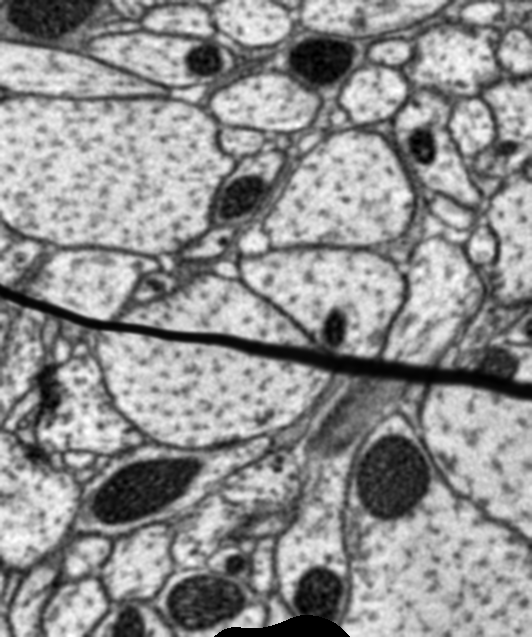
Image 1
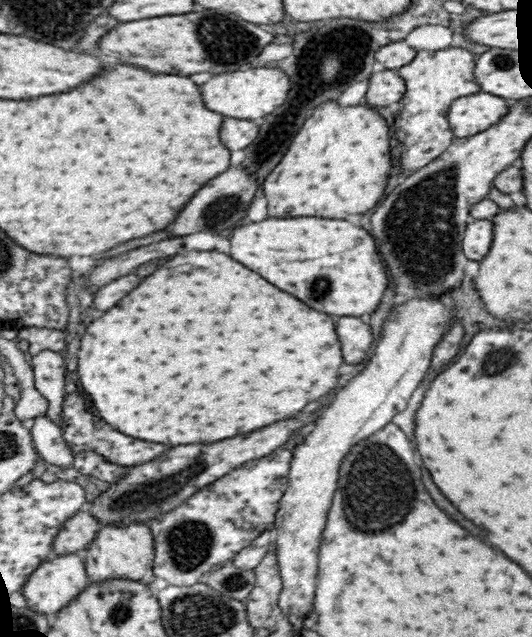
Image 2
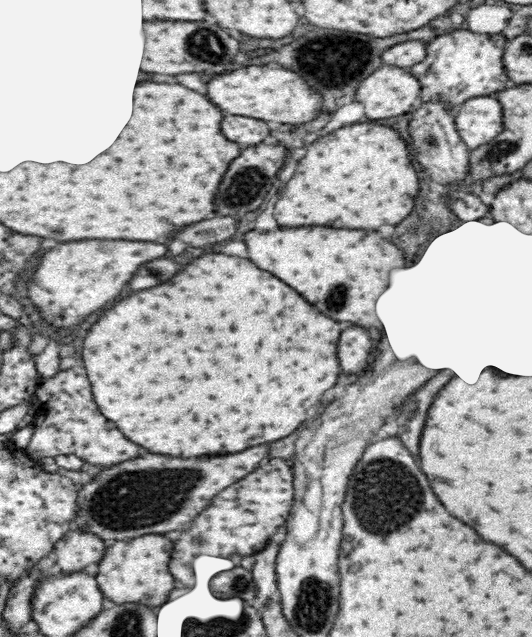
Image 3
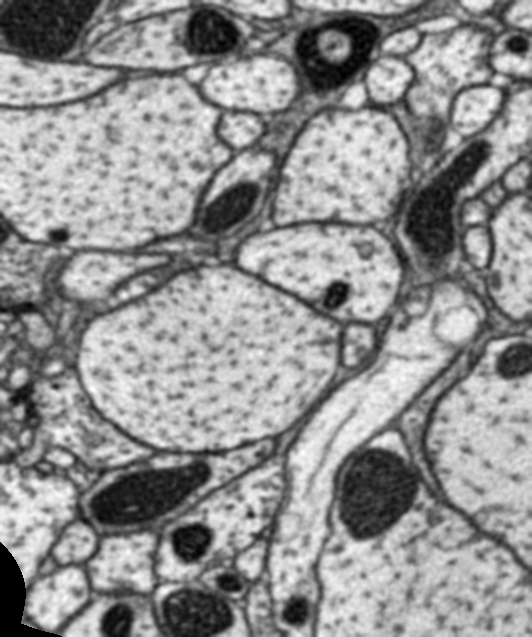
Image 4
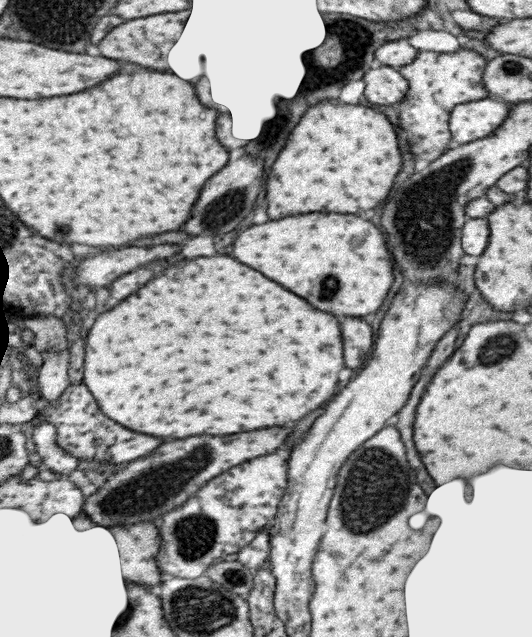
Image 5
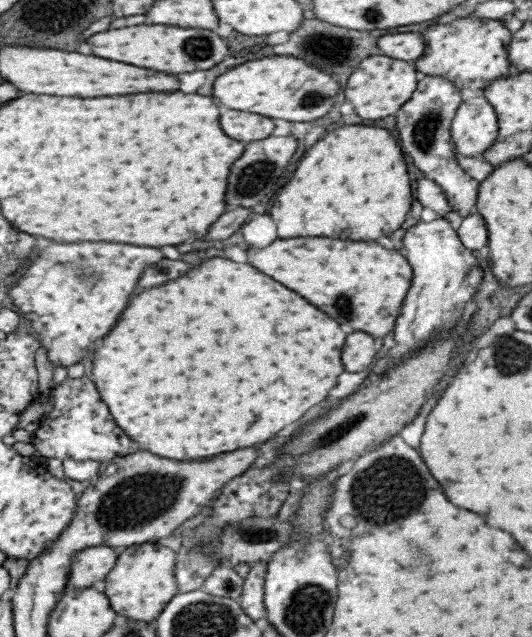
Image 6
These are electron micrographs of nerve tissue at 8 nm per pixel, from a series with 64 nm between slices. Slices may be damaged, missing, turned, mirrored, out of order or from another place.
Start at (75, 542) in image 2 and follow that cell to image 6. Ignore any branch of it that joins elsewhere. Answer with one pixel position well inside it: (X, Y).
(92, 566)

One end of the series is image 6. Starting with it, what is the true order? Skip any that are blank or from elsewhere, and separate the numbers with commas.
6, 1, 3, 4, 5, 2

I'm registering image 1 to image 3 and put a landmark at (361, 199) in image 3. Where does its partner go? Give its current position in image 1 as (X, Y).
(354, 208)

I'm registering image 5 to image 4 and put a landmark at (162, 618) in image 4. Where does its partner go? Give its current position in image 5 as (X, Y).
(169, 615)

